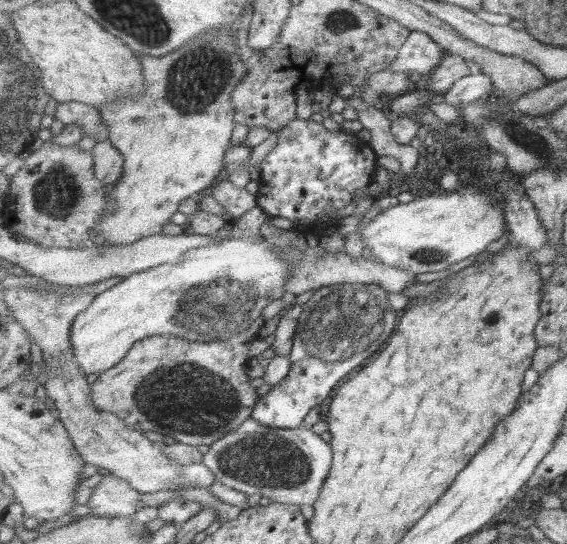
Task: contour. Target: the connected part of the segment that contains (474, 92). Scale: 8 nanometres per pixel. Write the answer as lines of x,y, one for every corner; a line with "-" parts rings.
475,70
471,75
459,79
440,100
459,109
465,104
485,99
493,87
492,80
487,75

